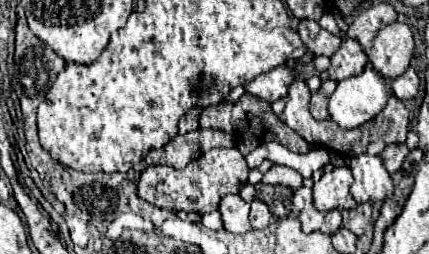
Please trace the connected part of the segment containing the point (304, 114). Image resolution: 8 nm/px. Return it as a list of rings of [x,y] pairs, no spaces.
[[[296,80],[290,88],[288,88],[288,94],[286,94],[286,108],[284,112],[280,114],[280,120],[284,124],[288,124],[294,132],[298,132],[304,140],[316,144],[316,146],[322,146],[326,150],[334,150],[334,152],[340,152],[344,156],[358,156],[362,152],[368,152],[370,154],[380,154],[386,146],[390,144],[398,144],[398,142],[406,142],[406,132],[408,132],[408,110],[404,106],[402,100],[398,100],[396,96],[390,96],[386,108],[376,116],[372,118],[370,122],[366,122],[364,126],[360,128],[354,128],[354,130],[342,130],[334,120],[316,120],[312,118],[310,110],[308,110],[308,102],[310,102],[310,90],[306,86],[304,80]]]

